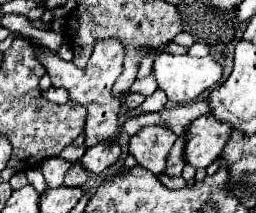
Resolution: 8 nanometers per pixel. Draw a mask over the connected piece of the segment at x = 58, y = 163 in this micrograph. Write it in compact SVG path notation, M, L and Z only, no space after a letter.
M54 157L54 159L44 159L42 161L42 173L47 183L47 189L53 189L63 184L64 176L71 166L71 162Z

